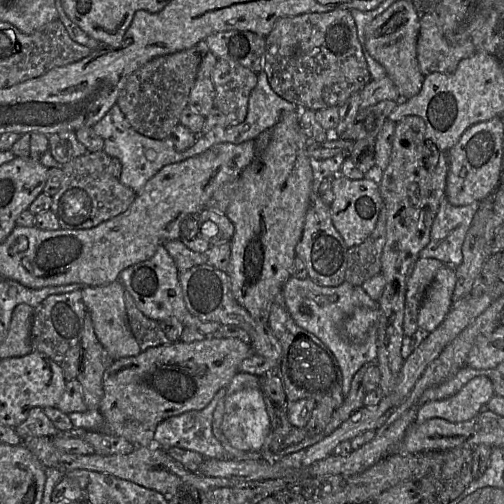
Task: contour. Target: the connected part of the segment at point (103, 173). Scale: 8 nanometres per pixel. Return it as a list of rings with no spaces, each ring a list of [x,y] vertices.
[[[103,150],[86,153],[61,166],[63,178],[58,192],[52,197],[50,211],[56,216],[60,228],[81,230],[93,228],[114,218],[131,205],[137,193],[111,175],[111,157]]]

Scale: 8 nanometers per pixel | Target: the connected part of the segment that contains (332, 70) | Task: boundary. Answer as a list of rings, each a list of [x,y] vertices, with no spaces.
[[[348,9],[278,19],[266,37],[263,71],[277,95],[314,111],[341,105],[372,80]]]

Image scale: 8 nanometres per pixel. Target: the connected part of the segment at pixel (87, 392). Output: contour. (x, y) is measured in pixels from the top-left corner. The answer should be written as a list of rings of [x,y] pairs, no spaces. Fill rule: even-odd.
[[[86,310],[82,337],[81,366],[76,380],[80,383],[88,410],[98,410],[104,395],[103,375],[114,361],[98,340],[90,314]]]

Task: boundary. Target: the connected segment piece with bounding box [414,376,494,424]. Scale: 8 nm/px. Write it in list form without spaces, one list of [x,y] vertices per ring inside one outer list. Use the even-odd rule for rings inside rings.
[[[477,376],[467,382],[456,394],[441,400],[427,401],[416,413],[414,423],[431,418],[463,422],[473,418],[494,396],[493,384],[487,376]]]

